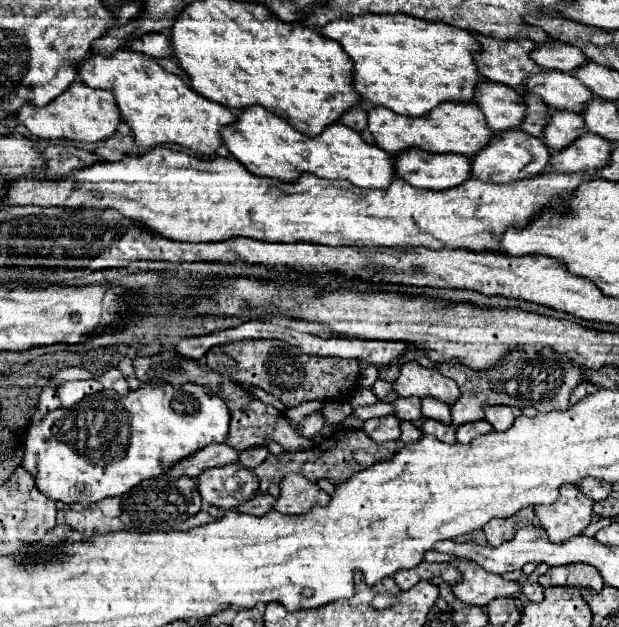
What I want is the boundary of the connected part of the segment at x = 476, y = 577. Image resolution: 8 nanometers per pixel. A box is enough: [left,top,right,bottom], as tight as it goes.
[453,559,519,607]

